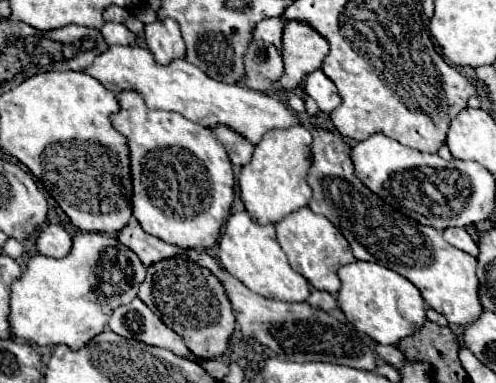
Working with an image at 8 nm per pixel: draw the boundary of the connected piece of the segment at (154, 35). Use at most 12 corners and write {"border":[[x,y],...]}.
{"border":[[174,19],[144,25],[144,37],[158,63],[186,53]]}

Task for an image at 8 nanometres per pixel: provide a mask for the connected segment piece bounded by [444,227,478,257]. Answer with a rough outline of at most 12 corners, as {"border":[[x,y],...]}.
{"border":[[444,229],[444,239],[456,249],[478,255],[478,245],[466,229]]}

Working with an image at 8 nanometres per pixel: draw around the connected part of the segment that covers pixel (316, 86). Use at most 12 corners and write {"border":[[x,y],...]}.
{"border":[[318,69],[306,79],[306,93],[322,113],[340,105],[336,85]]}

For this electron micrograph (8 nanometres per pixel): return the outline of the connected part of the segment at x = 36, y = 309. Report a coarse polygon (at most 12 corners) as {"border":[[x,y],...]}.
{"border":[[106,233],[34,255],[10,285],[10,331],[82,349],[146,269]]}

